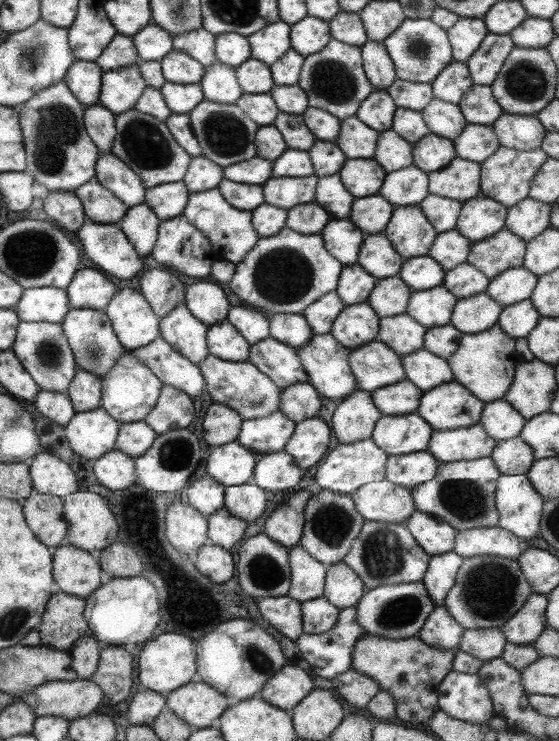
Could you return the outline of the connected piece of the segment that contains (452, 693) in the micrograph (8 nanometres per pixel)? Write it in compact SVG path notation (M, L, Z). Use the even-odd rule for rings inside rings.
M449 671L437 687L438 708L451 718L485 723L489 716L487 689L477 674Z

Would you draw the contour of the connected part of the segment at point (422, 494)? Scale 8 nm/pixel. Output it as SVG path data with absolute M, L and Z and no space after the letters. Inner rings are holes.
M490 456L469 461L439 462L433 478L410 490L415 510L443 519L456 531L498 526L494 492L499 475L499 469Z

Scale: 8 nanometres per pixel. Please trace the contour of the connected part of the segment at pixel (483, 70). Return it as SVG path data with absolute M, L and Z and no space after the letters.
M486 33L477 50L463 62L472 84L491 86L513 45L509 35Z

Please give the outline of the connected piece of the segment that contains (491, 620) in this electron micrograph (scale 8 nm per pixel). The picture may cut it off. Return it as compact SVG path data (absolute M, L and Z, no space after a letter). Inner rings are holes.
M493 555L463 559L455 582L445 594L444 608L457 624L465 629L500 629L523 606L532 593L518 562Z

